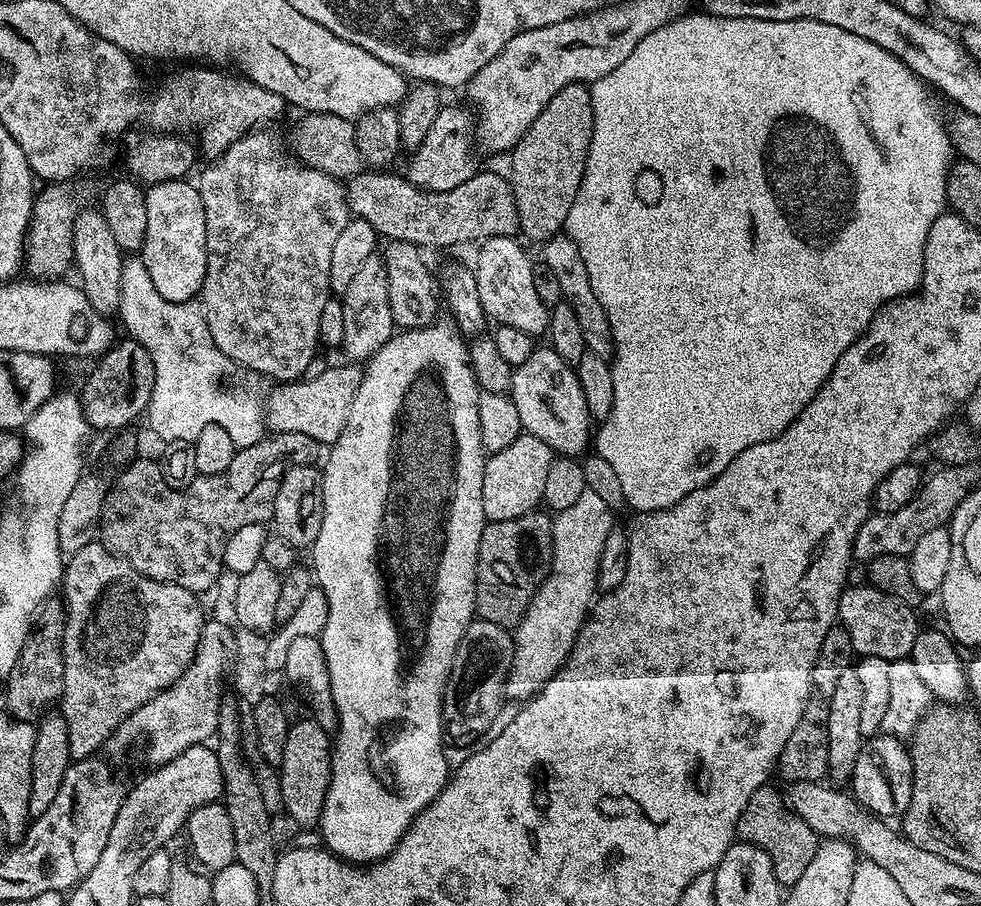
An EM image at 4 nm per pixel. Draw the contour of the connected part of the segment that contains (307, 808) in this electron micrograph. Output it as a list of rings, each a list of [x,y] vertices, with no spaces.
[[[311,718],[291,725],[286,734],[286,750],[278,766],[284,812],[296,824],[308,828],[319,825],[326,802],[328,787],[332,781],[332,745],[330,733]]]

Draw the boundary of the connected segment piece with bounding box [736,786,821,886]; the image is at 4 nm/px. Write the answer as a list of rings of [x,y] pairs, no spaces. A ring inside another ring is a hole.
[[[772,787],[754,790],[750,802],[746,802],[746,810],[742,810],[742,818],[738,818],[736,835],[743,843],[766,850],[766,854],[770,854],[770,862],[774,862],[774,874],[780,885],[791,886],[798,882],[798,878],[802,878],[806,866],[814,862],[814,854],[821,841],[816,832],[806,826],[806,822],[802,822],[799,816],[789,811],[782,792]]]

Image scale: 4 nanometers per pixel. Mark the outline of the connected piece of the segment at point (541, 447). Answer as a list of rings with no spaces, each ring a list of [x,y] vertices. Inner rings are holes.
[[[521,434],[506,446],[506,450],[491,453],[484,462],[482,478],[482,510],[485,521],[522,518],[522,514],[537,511],[541,507],[546,490],[546,473],[554,453],[542,438]]]

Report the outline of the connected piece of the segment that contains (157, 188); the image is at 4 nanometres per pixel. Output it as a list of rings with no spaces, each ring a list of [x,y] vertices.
[[[187,179],[167,180],[151,185],[145,191],[146,198],[146,238],[140,247],[139,259],[146,266],[146,274],[154,281],[158,294],[166,302],[186,302],[199,297],[206,278],[206,210],[202,206],[200,189],[195,183],[188,184]]]

